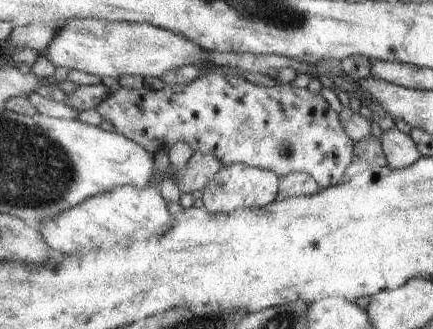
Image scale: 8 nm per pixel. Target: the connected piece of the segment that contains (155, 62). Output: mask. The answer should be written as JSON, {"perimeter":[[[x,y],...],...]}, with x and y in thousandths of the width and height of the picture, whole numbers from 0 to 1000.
{"perimeter":[[[171,55],[155,64],[152,76],[141,88],[109,152],[90,158],[120,185],[127,204],[150,204],[157,213],[180,213],[196,225],[236,234],[261,234],[273,240],[279,228],[321,228],[328,237],[337,231],[372,237],[390,213],[404,213],[432,198],[453,198],[457,204],[476,201],[480,170],[487,155],[460,140],[439,116],[427,112],[418,100],[386,91],[351,73],[330,67],[289,67],[289,64],[249,64],[224,61],[217,55]]]}

